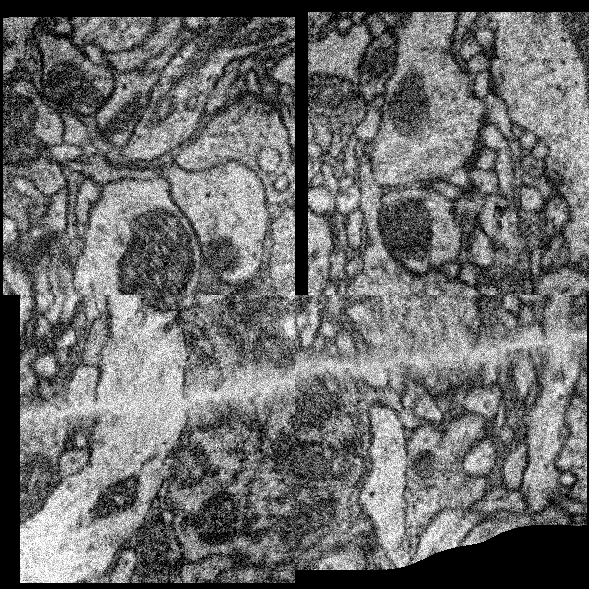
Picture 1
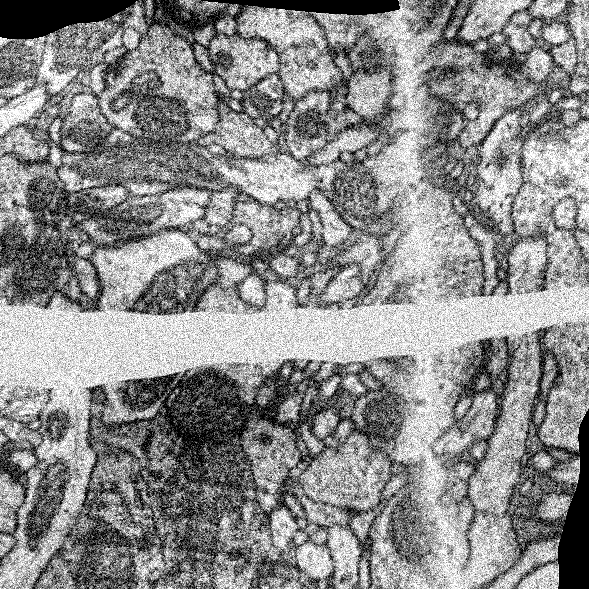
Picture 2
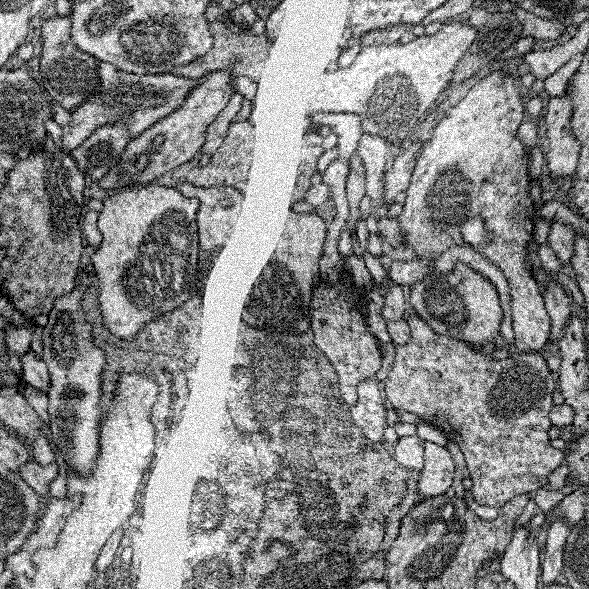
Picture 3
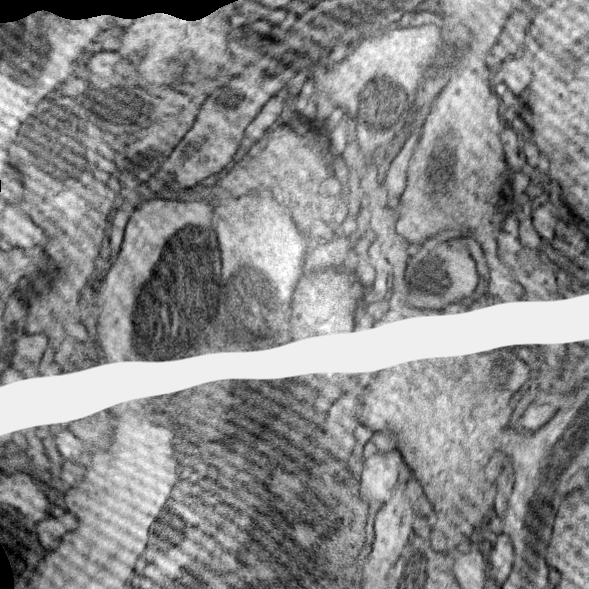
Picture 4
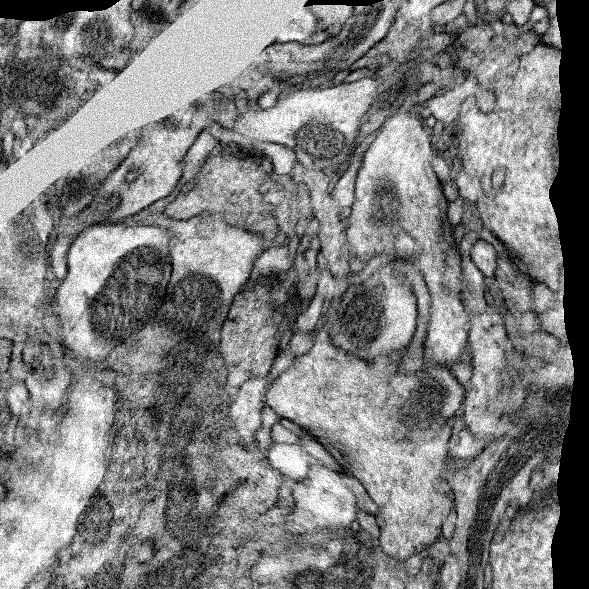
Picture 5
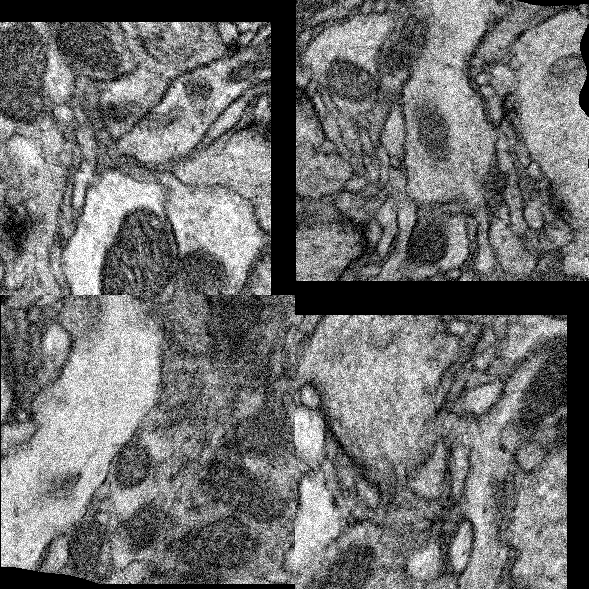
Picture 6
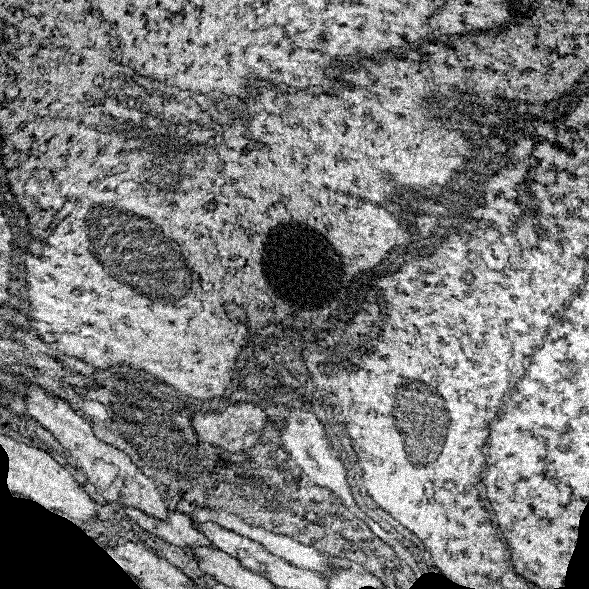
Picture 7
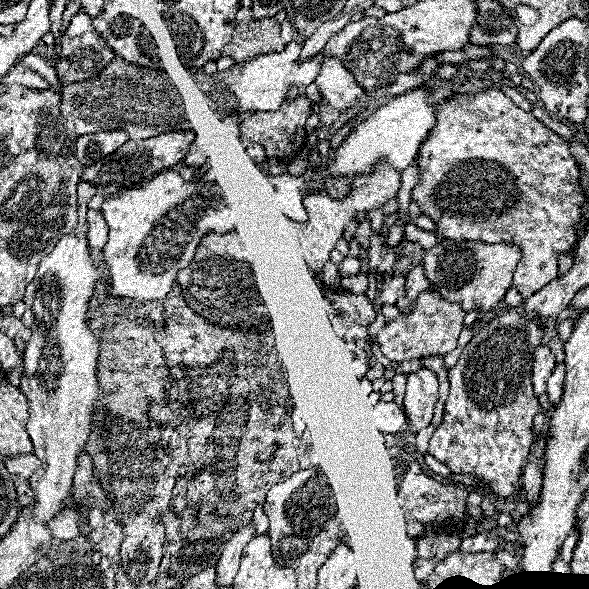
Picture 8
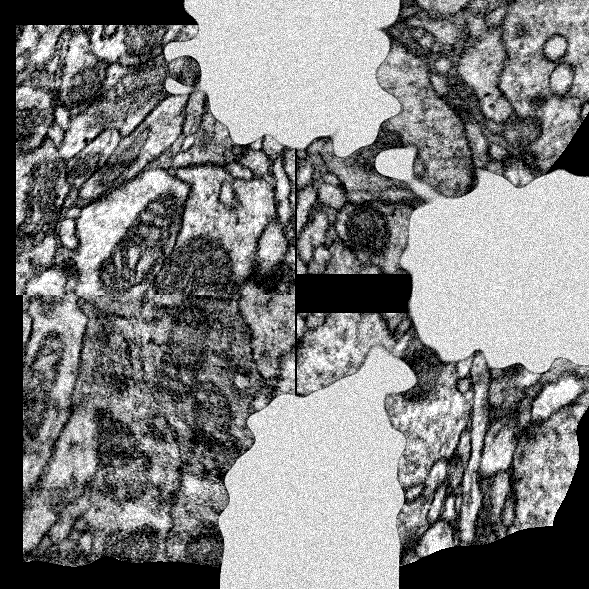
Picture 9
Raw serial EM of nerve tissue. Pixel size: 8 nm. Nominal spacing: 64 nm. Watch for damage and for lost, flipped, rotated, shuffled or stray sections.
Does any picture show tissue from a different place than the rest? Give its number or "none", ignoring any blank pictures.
7

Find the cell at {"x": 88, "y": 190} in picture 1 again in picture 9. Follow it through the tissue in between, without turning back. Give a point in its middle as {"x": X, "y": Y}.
{"x": 68, "y": 230}

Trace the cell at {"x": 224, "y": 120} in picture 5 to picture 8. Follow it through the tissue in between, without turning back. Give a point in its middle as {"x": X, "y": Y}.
{"x": 249, "y": 39}

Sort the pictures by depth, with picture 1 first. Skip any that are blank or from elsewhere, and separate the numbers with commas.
1, 6, 4, 5, 3, 9, 2, 8

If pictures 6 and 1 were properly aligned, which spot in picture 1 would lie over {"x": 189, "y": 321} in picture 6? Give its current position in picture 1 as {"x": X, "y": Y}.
{"x": 208, "y": 324}

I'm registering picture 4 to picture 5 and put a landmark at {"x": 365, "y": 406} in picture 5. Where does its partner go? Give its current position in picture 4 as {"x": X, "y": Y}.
{"x": 443, "y": 387}

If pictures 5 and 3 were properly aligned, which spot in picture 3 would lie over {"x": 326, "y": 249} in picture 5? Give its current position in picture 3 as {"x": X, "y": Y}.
{"x": 386, "y": 232}

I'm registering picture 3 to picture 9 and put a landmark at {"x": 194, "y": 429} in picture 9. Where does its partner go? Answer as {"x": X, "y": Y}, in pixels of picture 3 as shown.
{"x": 278, "y": 460}

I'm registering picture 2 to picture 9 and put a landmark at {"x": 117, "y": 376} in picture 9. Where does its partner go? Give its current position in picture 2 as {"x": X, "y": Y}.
{"x": 121, "y": 501}

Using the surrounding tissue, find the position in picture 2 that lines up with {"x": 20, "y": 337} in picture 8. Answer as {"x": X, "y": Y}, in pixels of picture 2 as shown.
{"x": 33, "y": 444}

